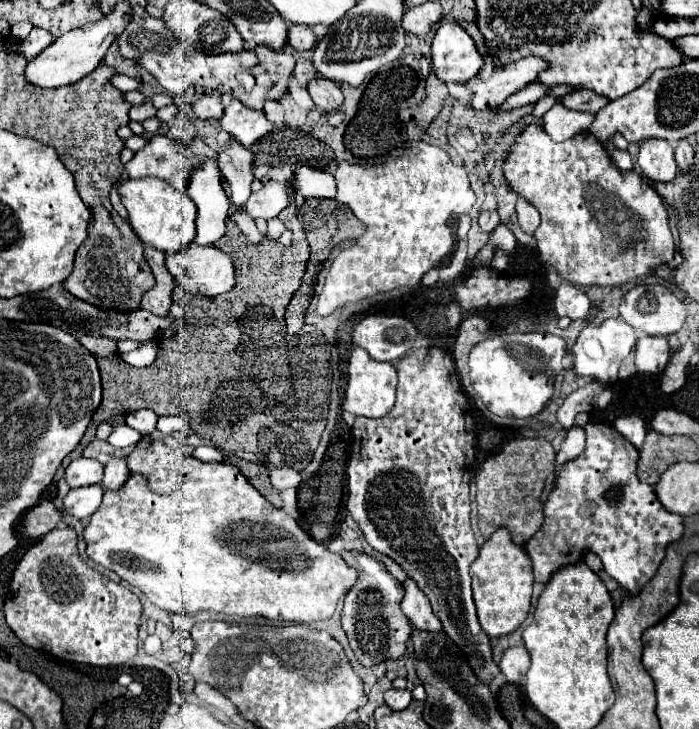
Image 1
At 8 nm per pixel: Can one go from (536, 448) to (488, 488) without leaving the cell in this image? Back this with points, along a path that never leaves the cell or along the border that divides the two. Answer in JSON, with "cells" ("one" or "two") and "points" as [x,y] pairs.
{"cells":"one","points":[[500,480]]}

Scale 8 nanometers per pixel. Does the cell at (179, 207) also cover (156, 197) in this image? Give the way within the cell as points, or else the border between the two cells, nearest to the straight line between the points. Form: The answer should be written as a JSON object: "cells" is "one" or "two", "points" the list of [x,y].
{"cells":"one","points":[[170,197]]}

